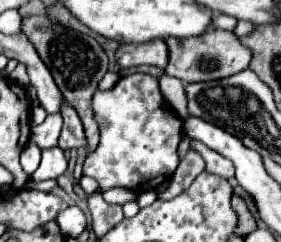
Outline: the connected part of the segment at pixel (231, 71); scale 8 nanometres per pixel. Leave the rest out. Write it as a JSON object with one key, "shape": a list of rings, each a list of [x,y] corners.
{"shape":[[[215,29],[211,35],[201,35],[199,39],[165,39],[165,43],[169,45],[171,53],[171,63],[167,65],[165,73],[179,77],[185,83],[225,79],[247,69],[253,59],[253,51],[245,47],[235,33],[223,29]]]}

